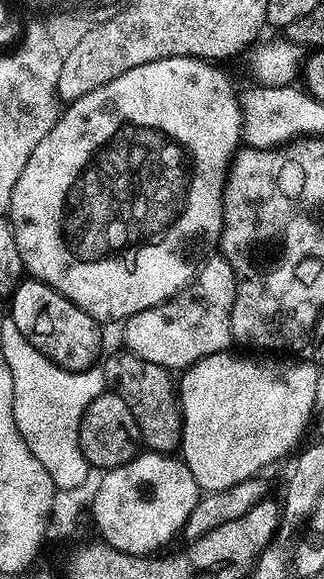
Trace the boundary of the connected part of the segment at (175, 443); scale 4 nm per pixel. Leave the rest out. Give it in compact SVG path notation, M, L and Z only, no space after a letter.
M122 354L109 356L107 364L105 359L101 370L108 380L115 379L114 386L117 388L117 394L125 401L125 405L129 405L129 413L133 413L133 421L137 421L142 446L151 453L178 452L183 441L183 409L177 394L176 380L174 378L171 380L172 372L168 368L153 365L136 355Z

